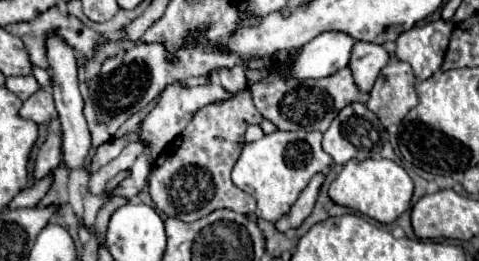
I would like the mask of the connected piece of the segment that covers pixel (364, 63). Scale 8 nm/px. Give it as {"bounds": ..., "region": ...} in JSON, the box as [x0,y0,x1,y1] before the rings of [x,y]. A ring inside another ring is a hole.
{"bounds":[349,41,389,93],"region":[[[357,41],[353,45],[351,59],[349,59],[349,69],[353,73],[357,89],[363,93],[369,93],[379,71],[387,65],[387,61],[389,61],[389,55],[381,45]]]}

